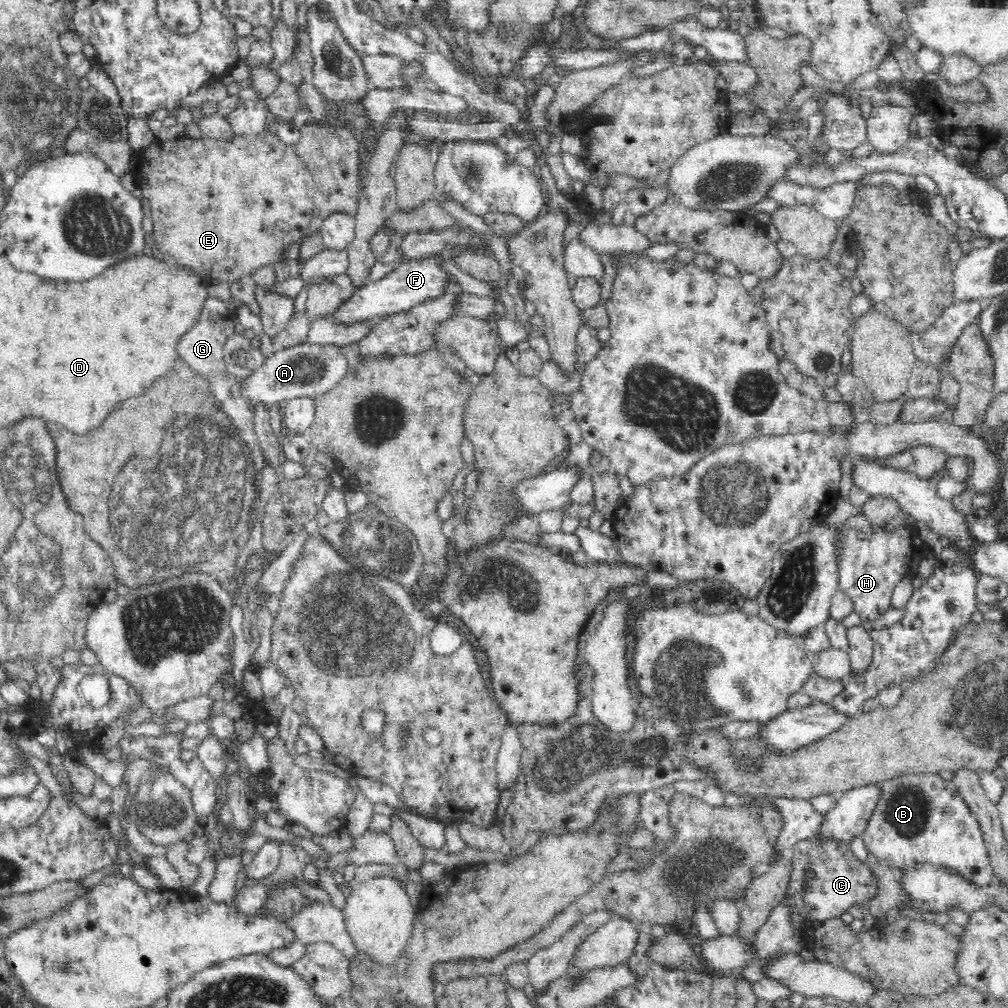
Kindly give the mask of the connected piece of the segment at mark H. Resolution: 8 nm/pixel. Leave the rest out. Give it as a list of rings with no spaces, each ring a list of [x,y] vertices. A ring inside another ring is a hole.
[[[848,522],[839,526],[833,548],[837,566],[837,590],[842,591],[852,601],[853,615],[863,620],[876,620],[888,609],[892,608],[892,592],[898,582],[907,576],[917,574],[920,561],[933,555],[928,543],[918,533],[919,524],[880,525],[872,532],[862,532],[849,525]]]

